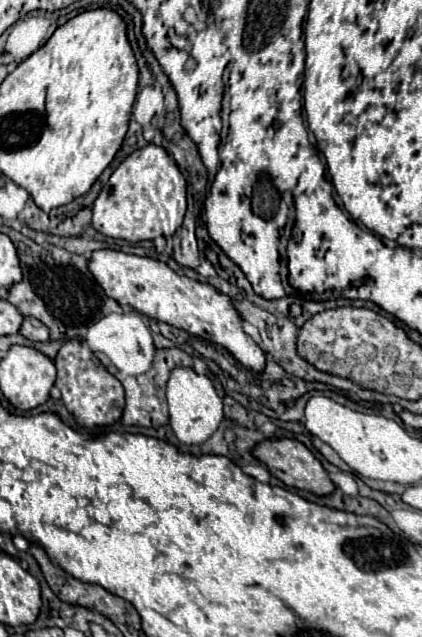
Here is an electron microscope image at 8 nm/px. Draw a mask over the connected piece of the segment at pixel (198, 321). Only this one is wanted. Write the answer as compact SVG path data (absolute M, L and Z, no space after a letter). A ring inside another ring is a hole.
M101 249L93 251L89 259L89 271L97 279L97 283L105 289L105 293L115 299L121 307L129 305L131 309L157 319L161 323L173 325L177 329L189 331L209 343L225 347L245 369L261 373L265 369L265 353L263 349L243 331L243 319L239 311L233 307L231 299L219 293L209 283L199 283L185 275L177 275L171 267L161 261L149 257L127 255L121 251Z

